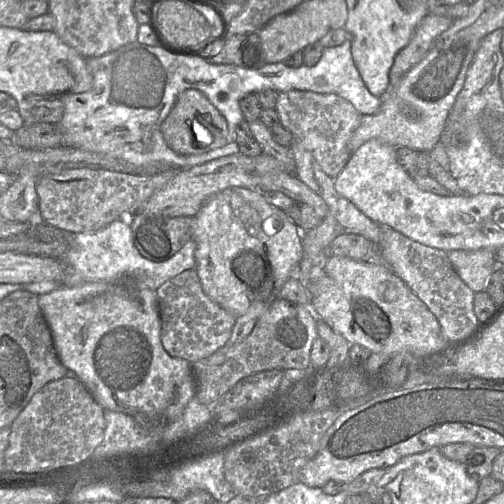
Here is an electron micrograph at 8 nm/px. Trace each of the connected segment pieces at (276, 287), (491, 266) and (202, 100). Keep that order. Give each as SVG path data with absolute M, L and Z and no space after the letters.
M232 187L211 197L193 217L196 243L195 269L205 294L225 310L240 317L247 311L263 314L279 297L284 283L296 275L303 257L302 232L285 211L268 203L261 190Z
M450 250L447 256L462 281L475 293L485 291L493 271L498 268L496 250Z
M187 89L178 95L160 129L167 145L178 154L202 154L223 147L228 143L226 119L208 98L196 89Z

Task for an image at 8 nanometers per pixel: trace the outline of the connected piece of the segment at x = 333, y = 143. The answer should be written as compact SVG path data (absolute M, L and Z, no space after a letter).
M290 90L279 93L275 110L280 123L293 134L294 141L302 143L327 175L337 177L351 157L349 142L361 123L362 115L356 108L336 94Z

